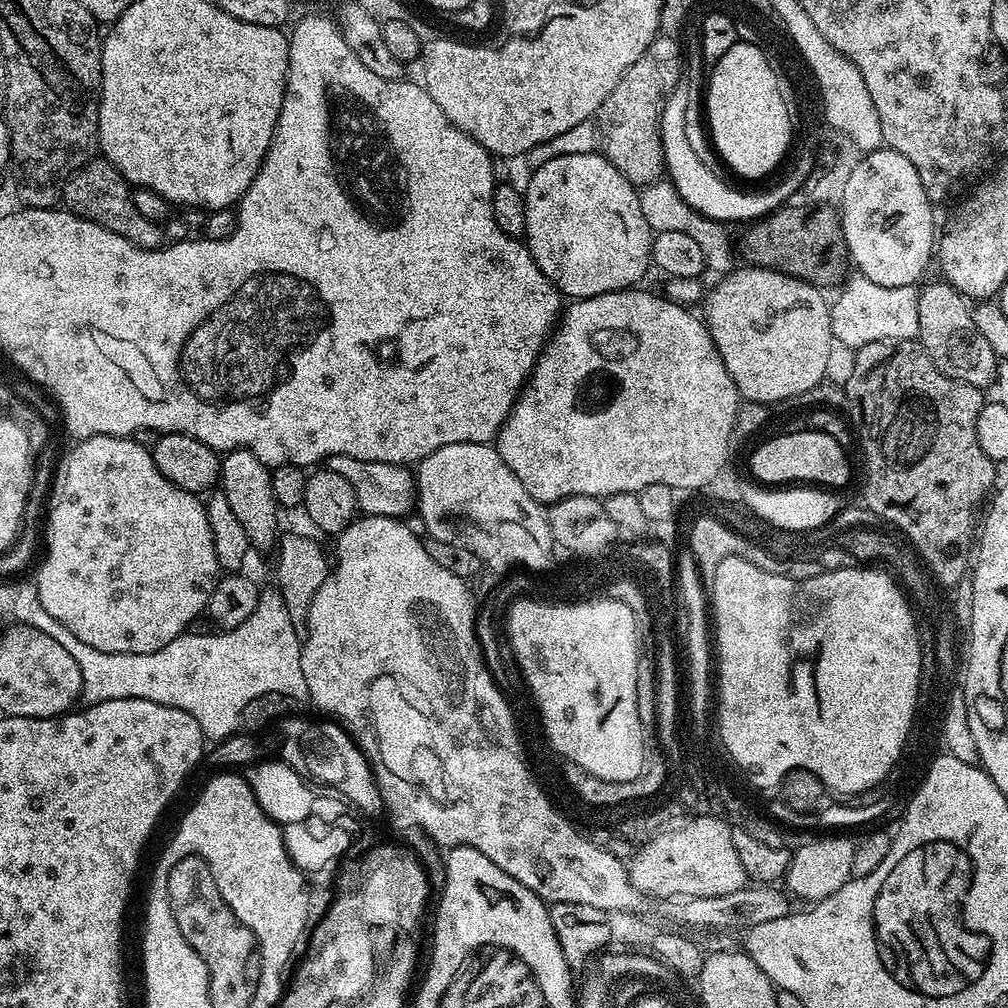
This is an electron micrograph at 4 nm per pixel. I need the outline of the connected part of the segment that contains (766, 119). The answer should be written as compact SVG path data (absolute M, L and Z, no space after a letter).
M737 43L730 46L730 50L726 50L720 61L710 68L712 77L708 80L708 98L706 94L706 124L710 129L710 139L729 169L748 180L756 180L774 171L784 152L787 153L790 148L787 143L792 136L792 120L779 92L778 78L775 77L769 57L758 46Z

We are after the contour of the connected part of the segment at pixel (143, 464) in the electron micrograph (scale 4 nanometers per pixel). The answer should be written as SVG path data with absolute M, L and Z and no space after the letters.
M92 436L89 440L79 441L77 448L63 461L64 477L59 477L60 493L49 495L46 513L46 548L48 553L36 572L34 583L38 590L38 598L42 598L42 606L53 618L58 618L70 634L82 638L86 646L94 646L94 650L106 650L114 654L150 654L154 650L162 650L174 638L185 635L189 631L188 623L196 615L203 613L208 607L210 598L216 589L216 581L222 575L218 558L214 554L214 534L210 530L210 518L206 518L205 501L195 492L187 492L174 482L170 482L154 466L151 451L136 443L135 439L122 436Z

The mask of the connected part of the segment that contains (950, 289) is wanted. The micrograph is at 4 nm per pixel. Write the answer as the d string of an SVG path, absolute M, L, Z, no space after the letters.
M939 282L928 284L919 289L918 308L918 343L924 353L950 378L958 382L966 382L978 390L991 385L996 379L998 358L986 338L978 334L978 326L974 326L972 309L969 301L961 295L952 284Z

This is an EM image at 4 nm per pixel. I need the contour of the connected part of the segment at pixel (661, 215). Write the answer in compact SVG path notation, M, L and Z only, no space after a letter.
M661 178L652 184L643 185L639 189L639 194L642 215L646 218L648 225L651 226L653 233L662 230L675 230L681 234L687 234L692 241L698 242L698 247L702 249L704 263L711 271L712 268L714 271L720 272L716 274L727 274L733 271L734 240L728 237L728 232L724 229L727 227L721 221L712 220L698 210L694 210L694 206L690 206L686 202L686 198L682 198L682 194L678 194L678 190L672 185L671 180Z

